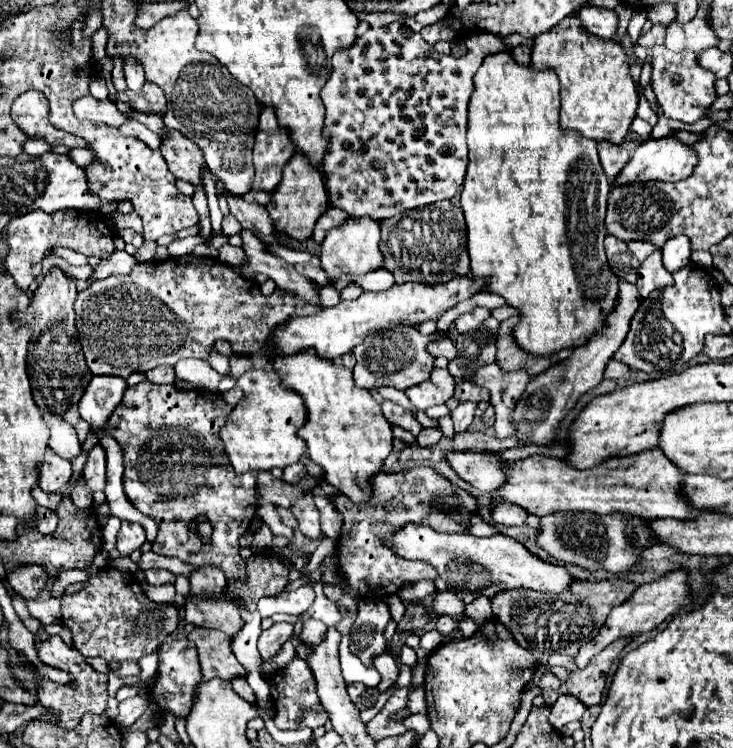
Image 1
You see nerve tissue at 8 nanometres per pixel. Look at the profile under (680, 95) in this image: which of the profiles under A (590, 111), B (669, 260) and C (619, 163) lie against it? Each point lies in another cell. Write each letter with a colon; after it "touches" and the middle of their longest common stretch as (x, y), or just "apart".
A: apart
B: apart
C: apart

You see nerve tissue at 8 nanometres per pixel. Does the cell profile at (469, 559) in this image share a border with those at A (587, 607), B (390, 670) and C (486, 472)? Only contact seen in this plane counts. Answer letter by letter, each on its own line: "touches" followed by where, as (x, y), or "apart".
A: touches (532, 588)
B: apart
C: apart

